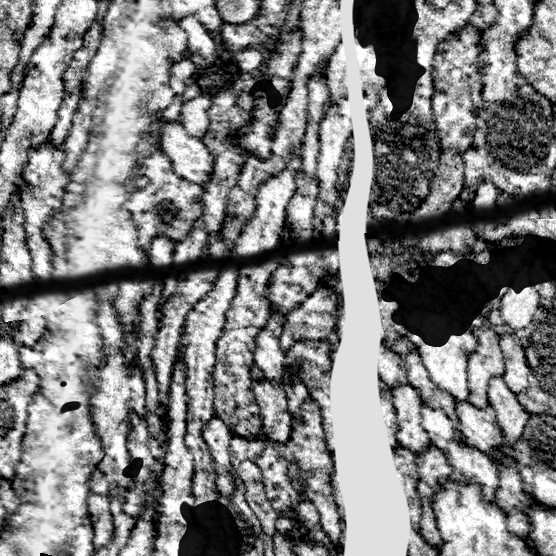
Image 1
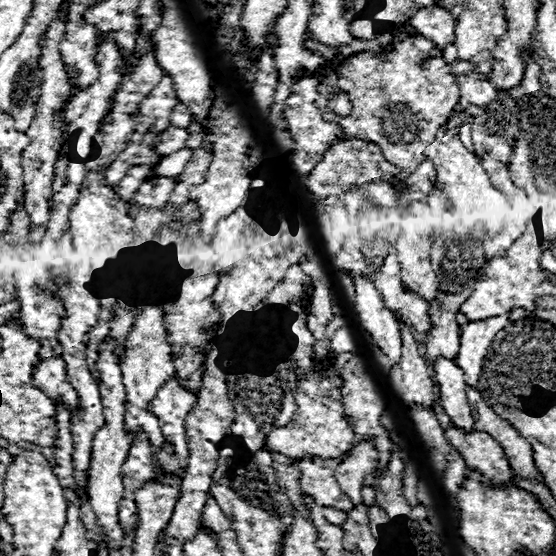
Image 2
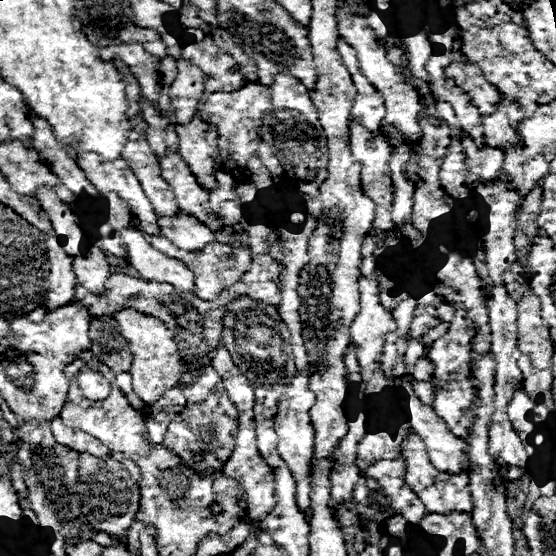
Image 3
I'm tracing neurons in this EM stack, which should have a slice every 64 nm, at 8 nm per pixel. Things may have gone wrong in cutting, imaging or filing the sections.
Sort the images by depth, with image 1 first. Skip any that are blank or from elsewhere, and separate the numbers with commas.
1, 3, 2

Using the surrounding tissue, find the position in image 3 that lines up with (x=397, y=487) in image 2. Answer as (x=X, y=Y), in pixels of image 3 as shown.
(x=145, y=80)

